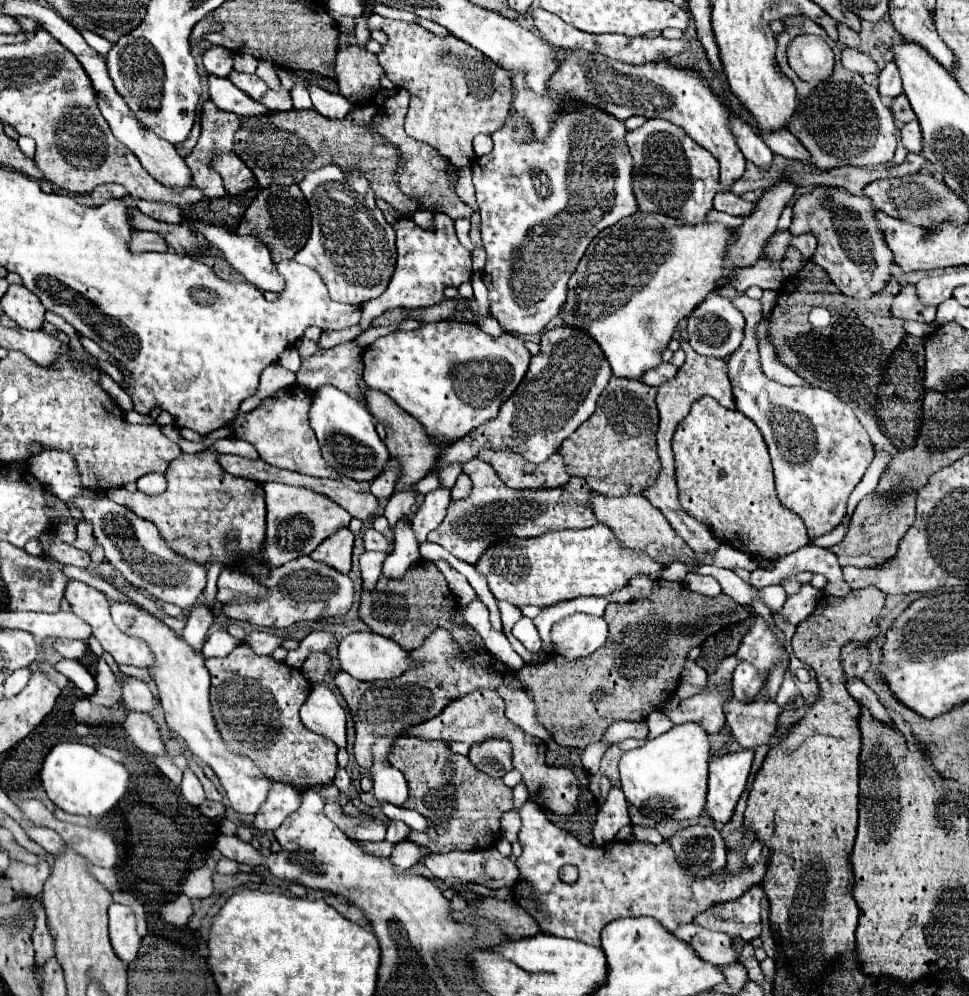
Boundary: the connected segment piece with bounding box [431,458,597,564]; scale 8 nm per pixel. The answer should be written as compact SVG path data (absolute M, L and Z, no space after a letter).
M473 458L463 466L463 472L469 474L473 490L463 500L451 500L445 520L431 532L431 542L447 548L459 560L469 564L477 564L479 556L483 556L489 546L511 534L517 538L531 538L549 530L581 530L597 524L597 518L591 512L593 490L583 478L571 476L565 488L513 490L499 480L485 460Z

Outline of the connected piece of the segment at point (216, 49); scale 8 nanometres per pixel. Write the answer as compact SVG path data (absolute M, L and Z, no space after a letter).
M211 46L203 52L203 66L209 74L225 78L233 68L233 54L223 46Z

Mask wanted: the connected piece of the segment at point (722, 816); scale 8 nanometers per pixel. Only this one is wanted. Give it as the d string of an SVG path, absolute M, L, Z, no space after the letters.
M739 750L711 760L705 814L715 824L723 826L731 820L733 810L745 790L751 762L753 750Z

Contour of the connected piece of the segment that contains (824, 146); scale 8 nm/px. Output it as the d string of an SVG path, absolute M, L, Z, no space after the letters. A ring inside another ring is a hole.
M805 16L787 18L783 20L783 24L785 24L783 32L775 36L777 38L777 62L779 62L779 68L787 74L787 78L793 80L797 88L797 110L787 128L809 150L809 154L813 156L813 166L831 170L839 166L877 166L879 162L881 164L889 162L897 148L897 136L895 136L891 108L887 108L881 102L877 88L869 86L863 80L863 76L843 68L839 44L835 44L833 40L825 40L827 32L819 24L815 24L813 20L807 20ZM799 34L821 36L833 48L835 70L825 82L819 82L819 84L801 82L801 78L787 64L785 48Z

